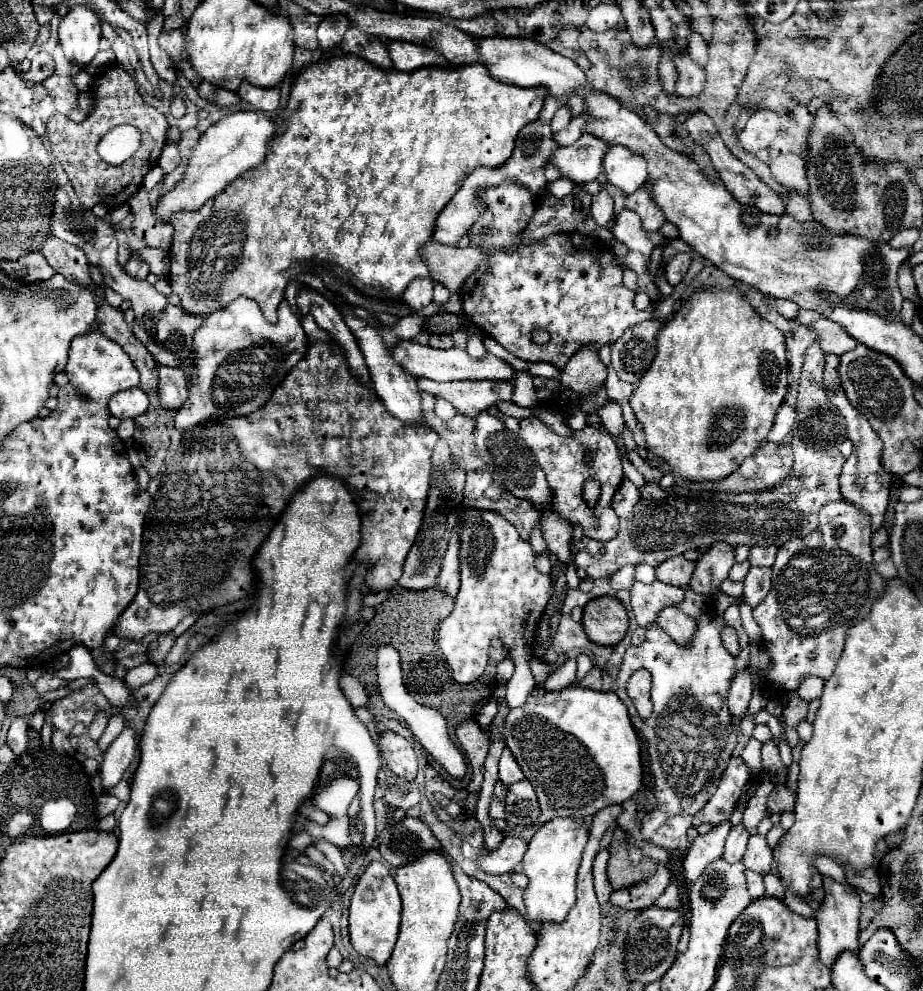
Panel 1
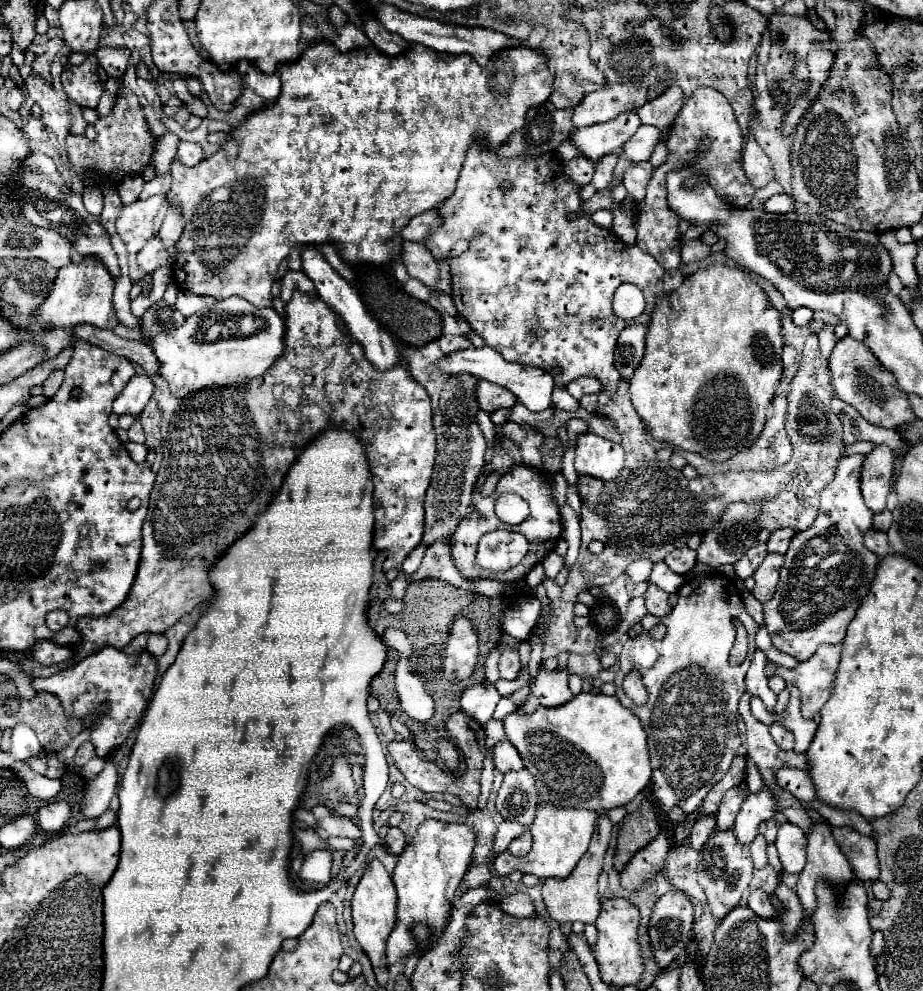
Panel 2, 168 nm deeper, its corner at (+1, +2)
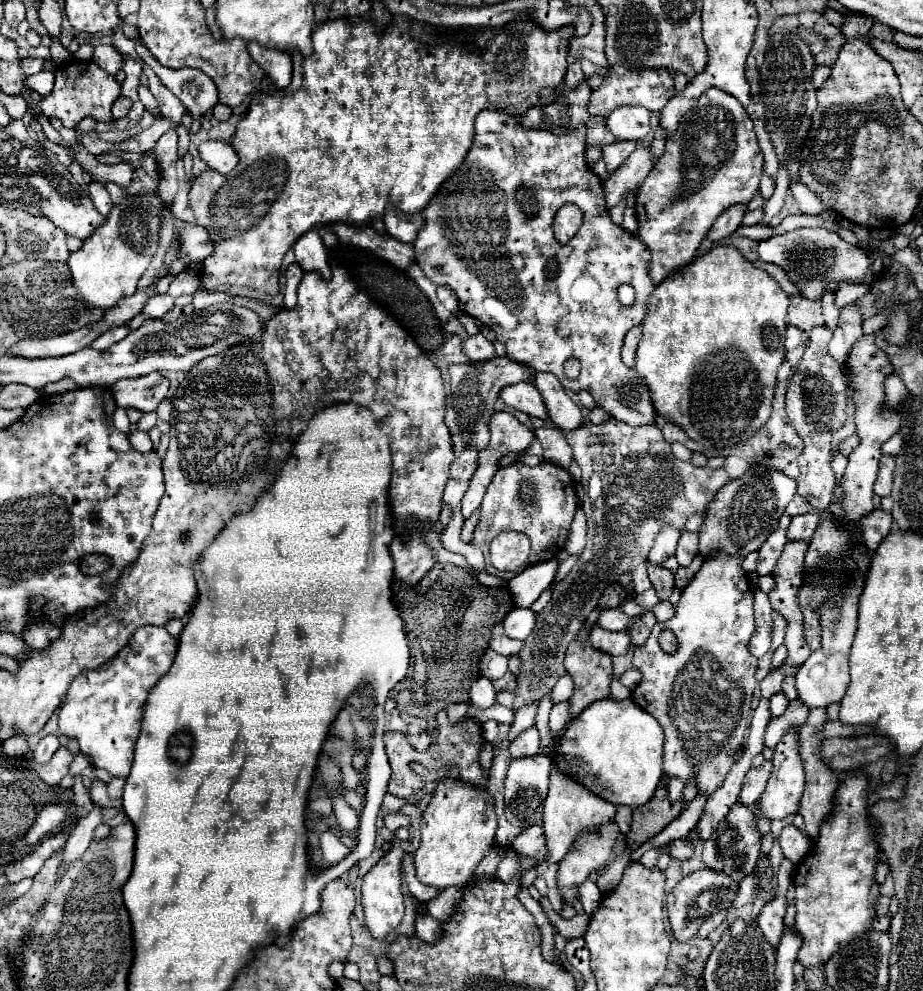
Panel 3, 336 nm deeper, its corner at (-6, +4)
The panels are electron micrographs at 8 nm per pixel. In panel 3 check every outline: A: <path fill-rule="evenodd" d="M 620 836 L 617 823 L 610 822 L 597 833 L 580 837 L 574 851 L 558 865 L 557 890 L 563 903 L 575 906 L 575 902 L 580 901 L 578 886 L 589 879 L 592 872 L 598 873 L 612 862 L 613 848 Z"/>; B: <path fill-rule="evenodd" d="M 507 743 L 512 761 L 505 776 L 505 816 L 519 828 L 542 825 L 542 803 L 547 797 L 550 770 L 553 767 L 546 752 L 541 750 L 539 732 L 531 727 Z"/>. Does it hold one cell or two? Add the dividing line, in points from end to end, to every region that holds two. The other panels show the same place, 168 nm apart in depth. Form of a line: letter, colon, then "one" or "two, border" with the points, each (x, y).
A: one
B: two, border (540, 749), (532, 755), (529, 754), (512, 759)

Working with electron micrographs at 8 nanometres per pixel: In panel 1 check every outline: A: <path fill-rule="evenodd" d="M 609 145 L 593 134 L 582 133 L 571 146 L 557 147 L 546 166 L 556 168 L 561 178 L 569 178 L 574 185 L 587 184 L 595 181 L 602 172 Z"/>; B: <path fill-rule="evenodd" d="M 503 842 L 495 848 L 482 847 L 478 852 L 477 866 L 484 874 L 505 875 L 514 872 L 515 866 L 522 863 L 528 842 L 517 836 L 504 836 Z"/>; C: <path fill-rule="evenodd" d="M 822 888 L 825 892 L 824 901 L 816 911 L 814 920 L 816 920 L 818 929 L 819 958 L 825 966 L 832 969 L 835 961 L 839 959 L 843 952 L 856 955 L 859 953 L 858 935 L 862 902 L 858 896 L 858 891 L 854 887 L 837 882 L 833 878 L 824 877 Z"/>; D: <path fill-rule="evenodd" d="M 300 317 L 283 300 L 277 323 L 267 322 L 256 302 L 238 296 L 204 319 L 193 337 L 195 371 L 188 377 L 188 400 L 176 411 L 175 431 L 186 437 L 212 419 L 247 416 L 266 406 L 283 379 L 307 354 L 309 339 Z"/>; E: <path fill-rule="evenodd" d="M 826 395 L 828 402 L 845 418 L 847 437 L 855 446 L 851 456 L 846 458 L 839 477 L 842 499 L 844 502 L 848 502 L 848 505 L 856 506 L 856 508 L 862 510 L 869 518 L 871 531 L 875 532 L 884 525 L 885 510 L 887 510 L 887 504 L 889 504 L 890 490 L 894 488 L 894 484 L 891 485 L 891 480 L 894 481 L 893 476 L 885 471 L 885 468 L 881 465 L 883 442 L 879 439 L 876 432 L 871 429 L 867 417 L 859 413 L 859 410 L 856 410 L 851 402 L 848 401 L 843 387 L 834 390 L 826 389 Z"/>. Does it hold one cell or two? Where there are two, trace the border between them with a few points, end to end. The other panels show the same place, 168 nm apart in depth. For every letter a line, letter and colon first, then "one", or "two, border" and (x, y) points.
A: one
B: one
C: one
D: one
E: one

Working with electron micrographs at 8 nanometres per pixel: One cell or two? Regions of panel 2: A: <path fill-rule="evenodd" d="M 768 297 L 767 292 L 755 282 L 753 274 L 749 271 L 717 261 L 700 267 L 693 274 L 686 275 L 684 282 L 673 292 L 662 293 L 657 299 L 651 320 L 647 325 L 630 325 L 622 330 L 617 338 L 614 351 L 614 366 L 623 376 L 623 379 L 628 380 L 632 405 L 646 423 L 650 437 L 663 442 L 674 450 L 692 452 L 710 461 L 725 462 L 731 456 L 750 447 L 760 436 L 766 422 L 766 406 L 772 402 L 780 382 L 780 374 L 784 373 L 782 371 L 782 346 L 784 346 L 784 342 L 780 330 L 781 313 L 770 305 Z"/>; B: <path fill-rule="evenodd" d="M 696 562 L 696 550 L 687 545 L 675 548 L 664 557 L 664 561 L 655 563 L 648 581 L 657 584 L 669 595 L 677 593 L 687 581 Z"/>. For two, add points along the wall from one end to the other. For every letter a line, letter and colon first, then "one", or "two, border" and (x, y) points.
A: two, border (647, 325), (643, 356), (628, 380)
B: two, border (665, 561), (673, 571), (686, 578)

